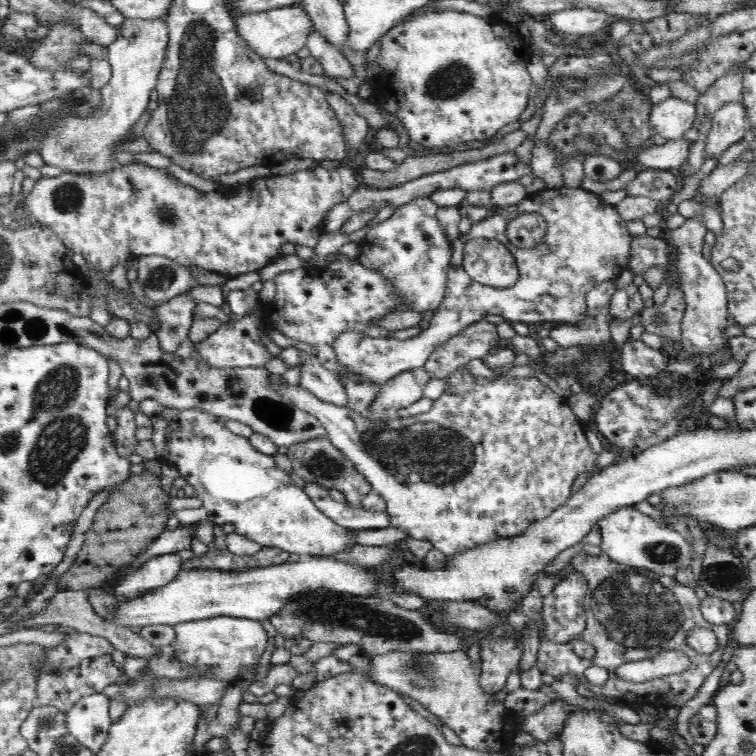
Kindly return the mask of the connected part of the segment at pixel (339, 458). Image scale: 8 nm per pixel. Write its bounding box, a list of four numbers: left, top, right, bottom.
[287,434,373,508]

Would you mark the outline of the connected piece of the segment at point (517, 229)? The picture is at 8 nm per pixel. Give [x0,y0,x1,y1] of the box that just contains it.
[506,211,548,248]

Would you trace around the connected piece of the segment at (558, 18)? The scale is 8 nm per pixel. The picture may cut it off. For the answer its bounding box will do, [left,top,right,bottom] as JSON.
[547,8,609,36]

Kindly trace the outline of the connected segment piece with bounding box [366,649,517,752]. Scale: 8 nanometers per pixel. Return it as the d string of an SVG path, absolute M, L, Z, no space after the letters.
M460 649L448 653L390 652L384 656L372 656L372 668L366 675L381 685L418 700L426 710L430 710L460 737L463 746L484 752L506 752L511 750L516 736L517 717L502 703L492 703L492 694L481 691L480 673L480 670L474 671L470 667L466 649Z

